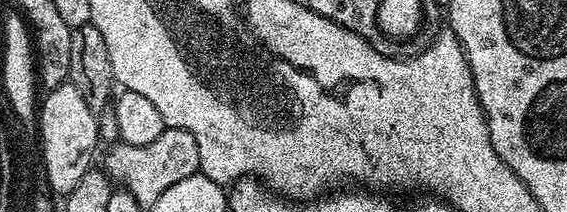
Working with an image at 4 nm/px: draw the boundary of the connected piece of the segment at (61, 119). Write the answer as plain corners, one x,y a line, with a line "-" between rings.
64,83
55,89
46,90
41,104
38,106
38,140
41,142
43,163
47,172
47,182
56,194
66,195
77,187
81,175
92,168
91,152
95,144
100,144
99,117
81,99
81,91
70,83

